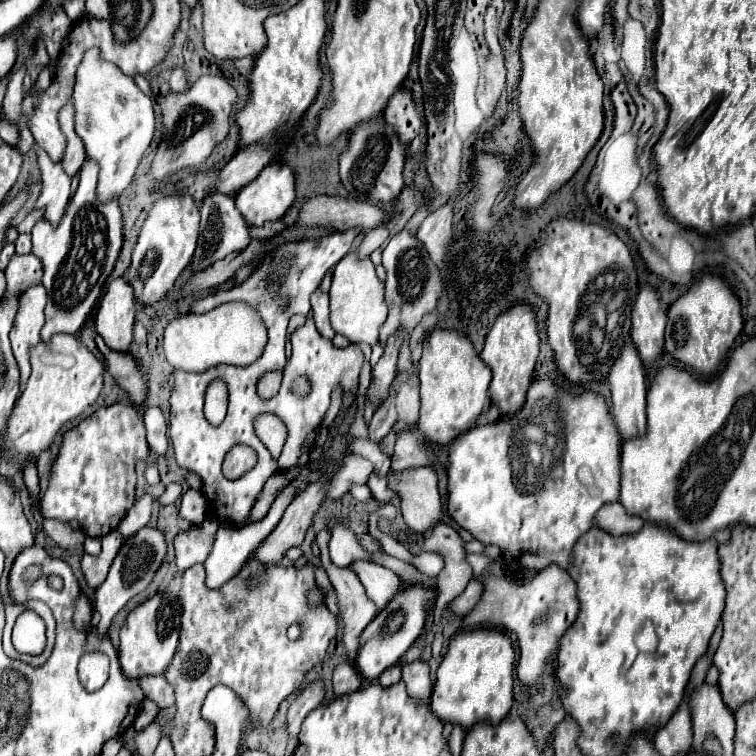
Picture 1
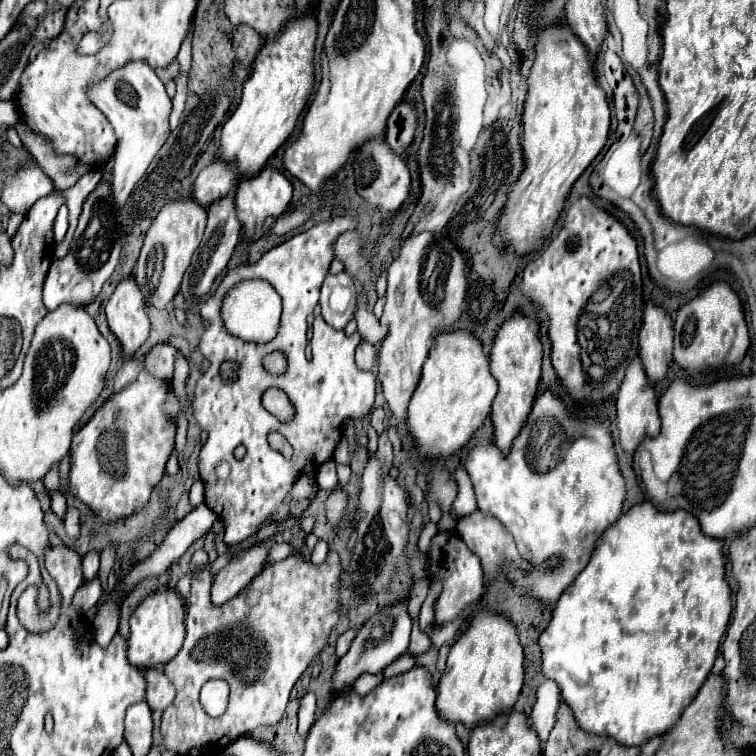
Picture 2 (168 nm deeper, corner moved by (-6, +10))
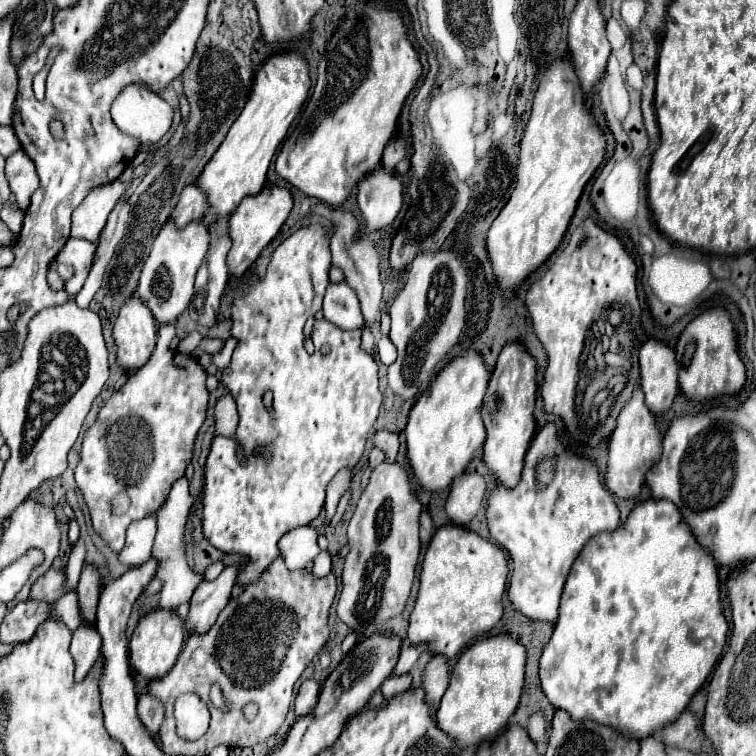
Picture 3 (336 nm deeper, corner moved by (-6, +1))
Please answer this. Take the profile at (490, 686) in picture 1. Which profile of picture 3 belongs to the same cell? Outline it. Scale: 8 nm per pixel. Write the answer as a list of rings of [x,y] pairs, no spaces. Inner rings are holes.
[[[496,634],[476,640],[466,648],[466,652],[460,654],[460,660],[452,670],[448,690],[436,712],[438,728],[446,732],[458,748],[478,746],[484,740],[494,740],[496,734],[506,728],[520,702],[524,664],[524,646],[510,634]]]

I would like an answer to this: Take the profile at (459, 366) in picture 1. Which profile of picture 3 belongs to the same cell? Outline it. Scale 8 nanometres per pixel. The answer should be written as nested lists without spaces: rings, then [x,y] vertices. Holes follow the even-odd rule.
[[[468,350],[452,358],[412,406],[404,434],[410,466],[424,490],[446,490],[450,482],[466,470],[474,450],[484,444],[486,430],[480,410],[488,390],[488,380],[490,372],[486,370],[482,356],[474,350]]]

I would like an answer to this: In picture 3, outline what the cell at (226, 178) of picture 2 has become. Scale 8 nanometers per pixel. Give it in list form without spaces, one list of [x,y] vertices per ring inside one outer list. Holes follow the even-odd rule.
[[[190,184],[186,186],[186,190],[182,190],[180,202],[172,210],[172,220],[180,228],[180,226],[186,226],[188,222],[202,220],[206,214],[208,214],[206,192],[198,184]]]

